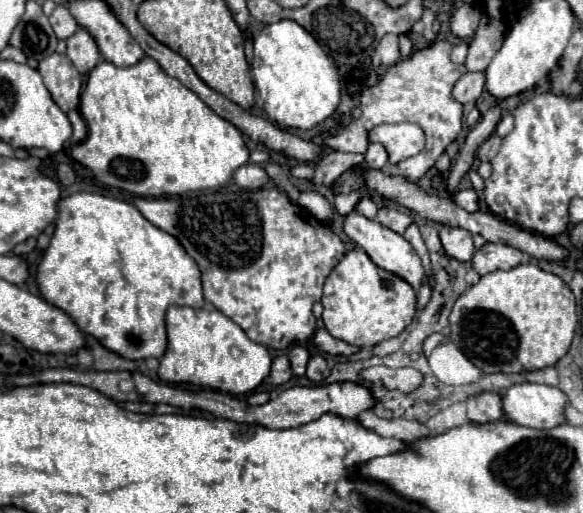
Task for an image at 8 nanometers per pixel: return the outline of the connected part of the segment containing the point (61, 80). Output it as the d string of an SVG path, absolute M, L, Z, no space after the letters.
M51 54L39 62L39 74L53 98L53 102L69 112L79 106L81 94L81 74L75 70L71 60L65 54Z

